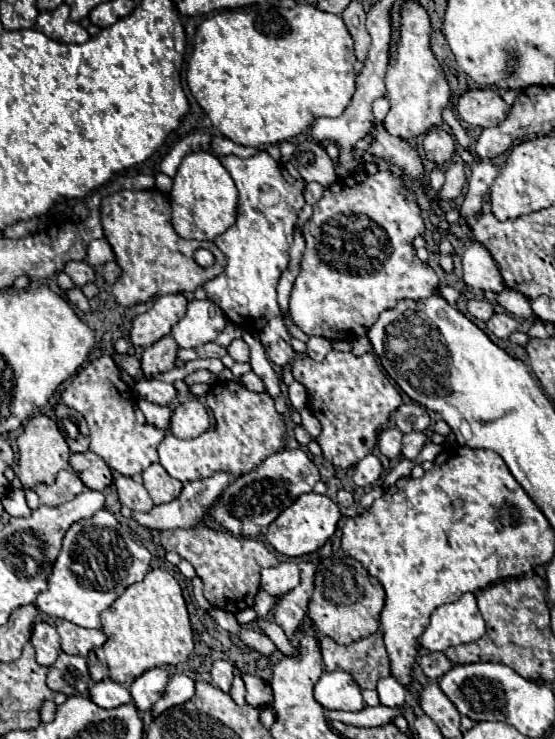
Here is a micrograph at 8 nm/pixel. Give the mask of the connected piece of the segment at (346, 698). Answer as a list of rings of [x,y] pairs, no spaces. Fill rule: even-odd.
[[[323,672],[315,684],[315,700],[325,710],[347,710],[359,712],[365,708],[361,688],[347,672]]]

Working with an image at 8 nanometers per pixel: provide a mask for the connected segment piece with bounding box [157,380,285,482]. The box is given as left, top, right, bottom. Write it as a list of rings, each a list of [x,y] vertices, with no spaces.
[[[217,380],[211,384],[205,400],[215,419],[215,427],[210,427],[195,440],[179,440],[173,434],[165,434],[157,448],[161,466],[169,476],[179,482],[205,480],[213,472],[227,472],[237,478],[253,472],[267,456],[285,448],[285,416],[275,410],[273,398],[267,392],[257,394],[239,382]]]

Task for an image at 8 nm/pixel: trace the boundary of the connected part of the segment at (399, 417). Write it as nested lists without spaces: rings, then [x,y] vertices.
[[[409,402],[409,404],[399,406],[393,416],[395,416],[395,418],[393,418],[393,420],[395,420],[395,426],[397,426],[403,434],[413,432],[413,430],[423,432],[423,430],[429,426],[429,422],[431,422],[427,408],[419,406],[419,404],[415,404],[415,402]]]

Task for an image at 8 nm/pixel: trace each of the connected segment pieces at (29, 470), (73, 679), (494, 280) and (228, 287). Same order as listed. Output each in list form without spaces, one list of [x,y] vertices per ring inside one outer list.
[[[45,414],[33,416],[25,422],[23,432],[17,436],[17,448],[19,448],[19,480],[25,488],[33,488],[37,482],[53,484],[57,478],[57,472],[63,468],[69,468],[69,456],[71,450],[59,432],[55,420],[51,420]]]
[[[61,652],[59,658],[55,660],[55,664],[49,666],[47,686],[53,692],[63,692],[67,696],[87,694],[89,670],[87,670],[85,658]]]
[[[473,242],[463,254],[463,282],[467,286],[497,294],[505,288],[495,260],[479,242]]]
[[[265,150],[249,158],[227,156],[221,158],[221,162],[239,190],[237,222],[215,238],[217,246],[221,246],[221,252],[227,256],[227,266],[223,274],[209,280],[203,288],[229,320],[237,322],[239,318],[241,326],[251,330],[251,324],[255,326],[257,320],[269,320],[281,314],[277,304],[277,280],[289,262],[289,242],[297,214],[303,208],[305,184],[291,178]]]

